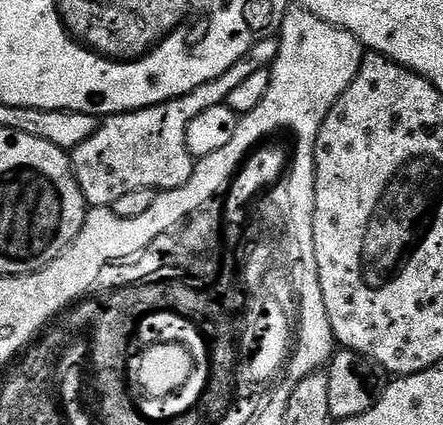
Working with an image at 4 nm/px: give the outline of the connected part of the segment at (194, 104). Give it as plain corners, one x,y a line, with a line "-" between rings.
277,39
261,40
251,46
248,54
244,54
244,58
240,58
240,62
232,66
232,70
224,70
220,78
212,78
212,82
204,82
204,86
196,86
196,90
188,94
165,100
163,104
157,104
151,108
141,108
138,112
120,112
117,116
105,117
99,123
96,134
92,134
92,138
84,138
80,146
72,149
70,156
70,164
74,167
76,182
84,194
87,205
90,208
108,208
123,194
129,194
132,190
164,192
184,186
184,182
192,178
196,163
194,155
188,150
188,126
192,118
196,118
203,110
209,110
212,106
226,103
228,94
232,94
236,86
242,85
250,75
256,74
256,70
270,68
277,57

